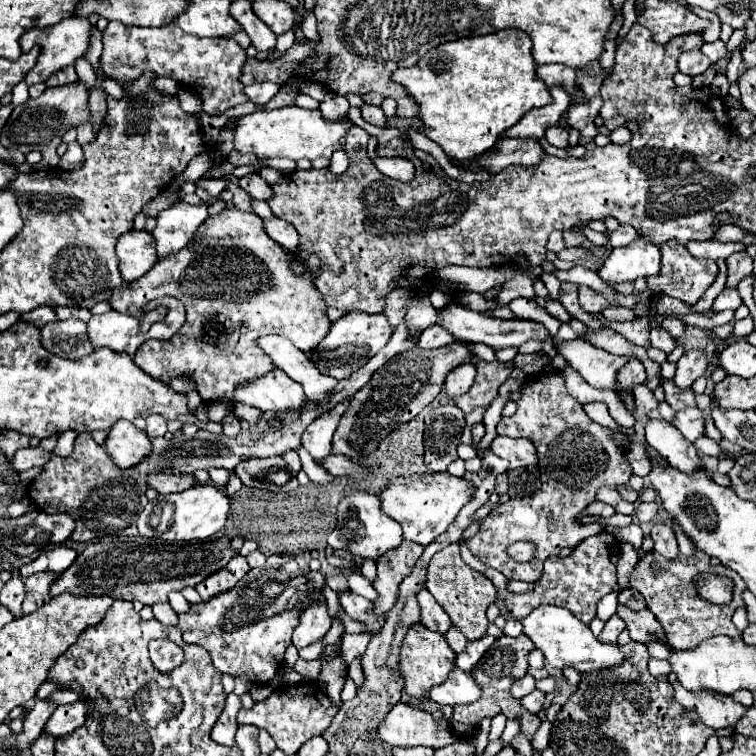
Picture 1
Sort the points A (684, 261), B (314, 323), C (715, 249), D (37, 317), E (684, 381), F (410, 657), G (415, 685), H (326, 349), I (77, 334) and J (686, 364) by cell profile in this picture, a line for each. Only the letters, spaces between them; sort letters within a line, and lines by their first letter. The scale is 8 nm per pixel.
A
B
C
D
E J
F G
H
I

